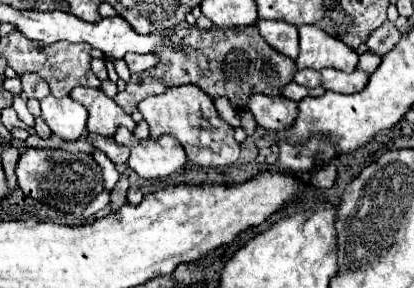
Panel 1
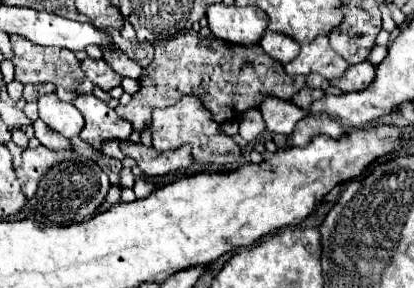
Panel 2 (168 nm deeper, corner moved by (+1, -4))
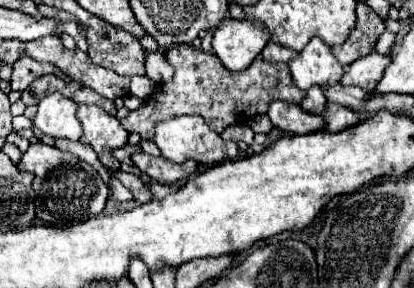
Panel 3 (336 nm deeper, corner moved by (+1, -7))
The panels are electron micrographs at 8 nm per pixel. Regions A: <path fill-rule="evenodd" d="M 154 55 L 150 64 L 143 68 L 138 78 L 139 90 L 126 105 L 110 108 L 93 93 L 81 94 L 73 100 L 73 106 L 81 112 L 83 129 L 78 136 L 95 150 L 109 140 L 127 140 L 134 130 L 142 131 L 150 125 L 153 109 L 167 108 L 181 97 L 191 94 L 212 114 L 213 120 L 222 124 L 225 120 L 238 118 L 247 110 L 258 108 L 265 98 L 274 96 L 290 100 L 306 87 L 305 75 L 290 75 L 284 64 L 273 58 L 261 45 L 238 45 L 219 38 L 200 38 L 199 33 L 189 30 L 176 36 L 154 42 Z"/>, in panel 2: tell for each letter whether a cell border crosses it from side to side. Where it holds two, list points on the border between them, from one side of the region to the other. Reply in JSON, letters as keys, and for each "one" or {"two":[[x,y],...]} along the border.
{"A":{"two":[[115,110],[125,119],[134,129]]}}

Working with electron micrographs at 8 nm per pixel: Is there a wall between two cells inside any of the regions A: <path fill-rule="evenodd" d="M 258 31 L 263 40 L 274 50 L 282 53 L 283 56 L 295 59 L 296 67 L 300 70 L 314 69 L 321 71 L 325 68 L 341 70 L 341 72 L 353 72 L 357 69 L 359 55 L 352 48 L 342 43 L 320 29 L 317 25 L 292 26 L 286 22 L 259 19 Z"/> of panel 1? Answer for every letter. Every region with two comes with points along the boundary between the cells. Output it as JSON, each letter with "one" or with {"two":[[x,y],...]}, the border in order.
{"A":{"two":[[298,27],[298,52],[295,59]]}}

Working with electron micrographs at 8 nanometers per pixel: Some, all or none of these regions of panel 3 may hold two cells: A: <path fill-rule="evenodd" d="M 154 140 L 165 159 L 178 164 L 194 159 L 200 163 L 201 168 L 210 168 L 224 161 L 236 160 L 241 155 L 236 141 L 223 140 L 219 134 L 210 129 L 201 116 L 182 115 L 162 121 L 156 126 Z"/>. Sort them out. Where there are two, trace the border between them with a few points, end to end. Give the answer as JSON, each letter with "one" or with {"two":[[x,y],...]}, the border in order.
{"A":"one"}

